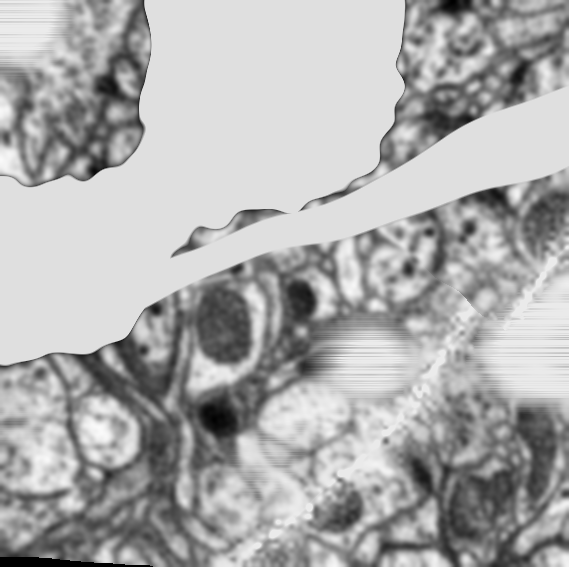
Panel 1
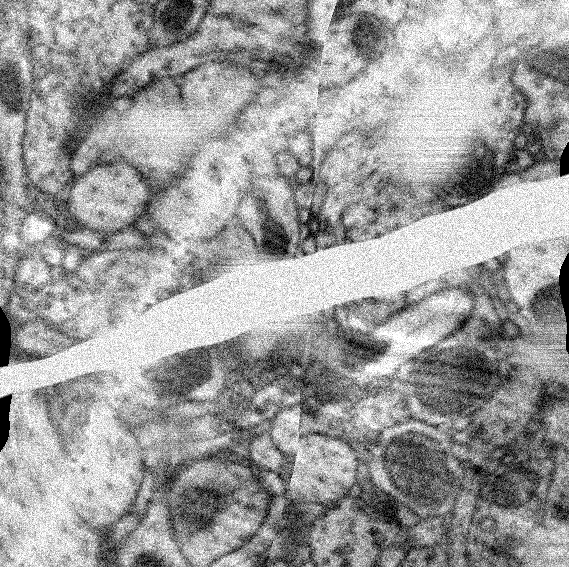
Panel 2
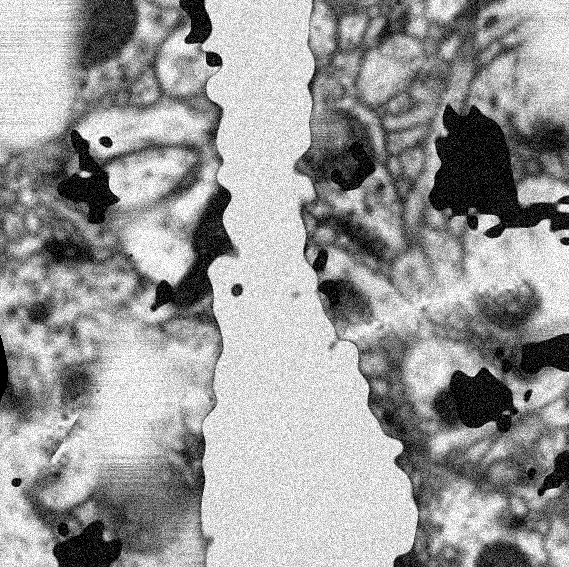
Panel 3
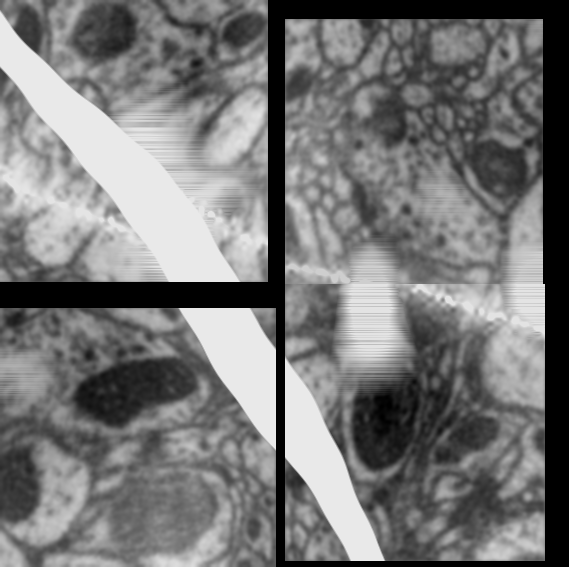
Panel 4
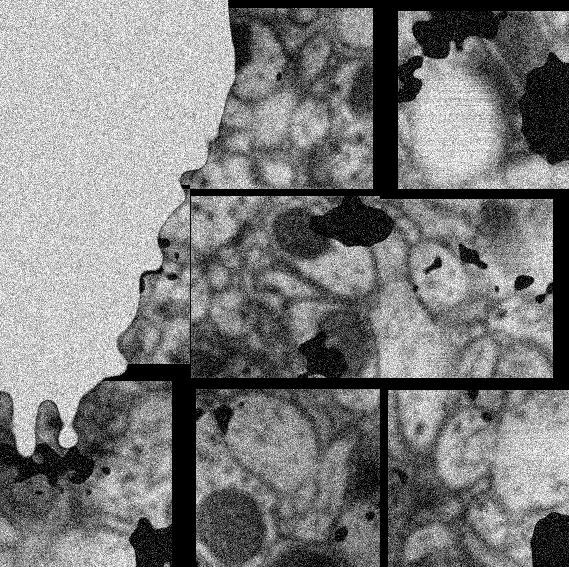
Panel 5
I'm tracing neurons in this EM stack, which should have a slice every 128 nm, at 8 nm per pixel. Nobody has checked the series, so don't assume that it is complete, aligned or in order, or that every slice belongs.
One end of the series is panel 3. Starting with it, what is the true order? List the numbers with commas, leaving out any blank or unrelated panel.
3, 4, 2, 1, 5

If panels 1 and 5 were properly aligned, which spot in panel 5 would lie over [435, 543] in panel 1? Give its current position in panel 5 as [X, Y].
[82, 528]

